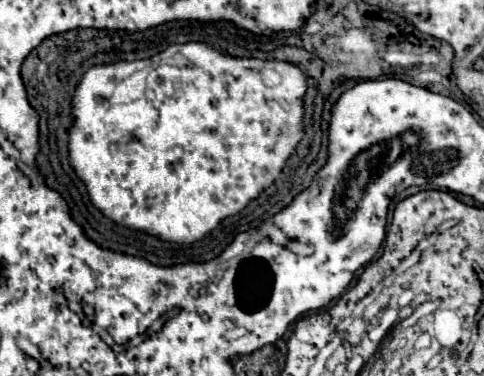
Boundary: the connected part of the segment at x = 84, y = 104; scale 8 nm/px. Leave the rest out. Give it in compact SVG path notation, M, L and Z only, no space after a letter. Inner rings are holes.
M206 42L170 44L146 60L96 64L84 72L72 96L68 160L84 182L92 206L106 218L164 242L194 244L224 218L244 210L280 176L304 138L306 88L306 72L298 64L240 58ZM146 66L148 78L142 96L118 102L116 88Z

